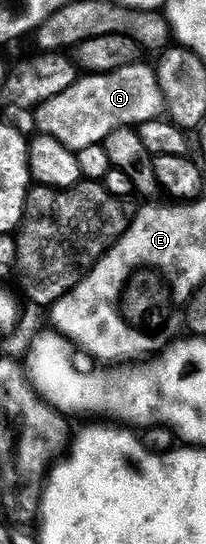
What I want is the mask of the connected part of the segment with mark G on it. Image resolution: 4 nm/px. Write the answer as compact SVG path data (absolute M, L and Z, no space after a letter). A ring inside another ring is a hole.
M138 63L119 67L110 73L90 73L78 76L77 82L55 99L37 106L35 116L42 134L55 137L74 151L105 142L111 131L138 127L166 112L163 91L152 64Z

